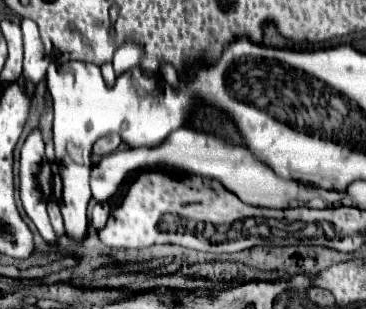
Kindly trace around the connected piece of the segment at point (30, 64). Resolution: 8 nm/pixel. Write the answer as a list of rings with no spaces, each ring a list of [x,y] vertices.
[[[21,25],[23,31],[23,49],[25,49],[25,63],[23,63],[23,77],[39,83],[45,77],[45,71],[51,59],[43,51],[43,43],[37,31],[37,25]]]

